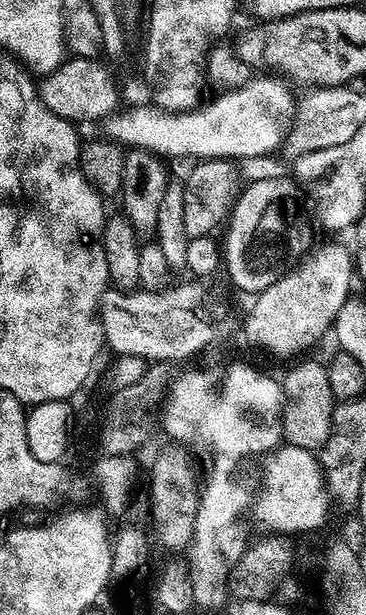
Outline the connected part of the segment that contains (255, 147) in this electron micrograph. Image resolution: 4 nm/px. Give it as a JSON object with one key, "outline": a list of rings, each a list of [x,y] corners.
{"outline":[[[257,75],[246,85],[230,93],[216,94],[213,102],[188,113],[169,114],[169,159],[193,157],[265,157],[285,141],[295,125],[293,93],[288,80],[277,75]]]}

